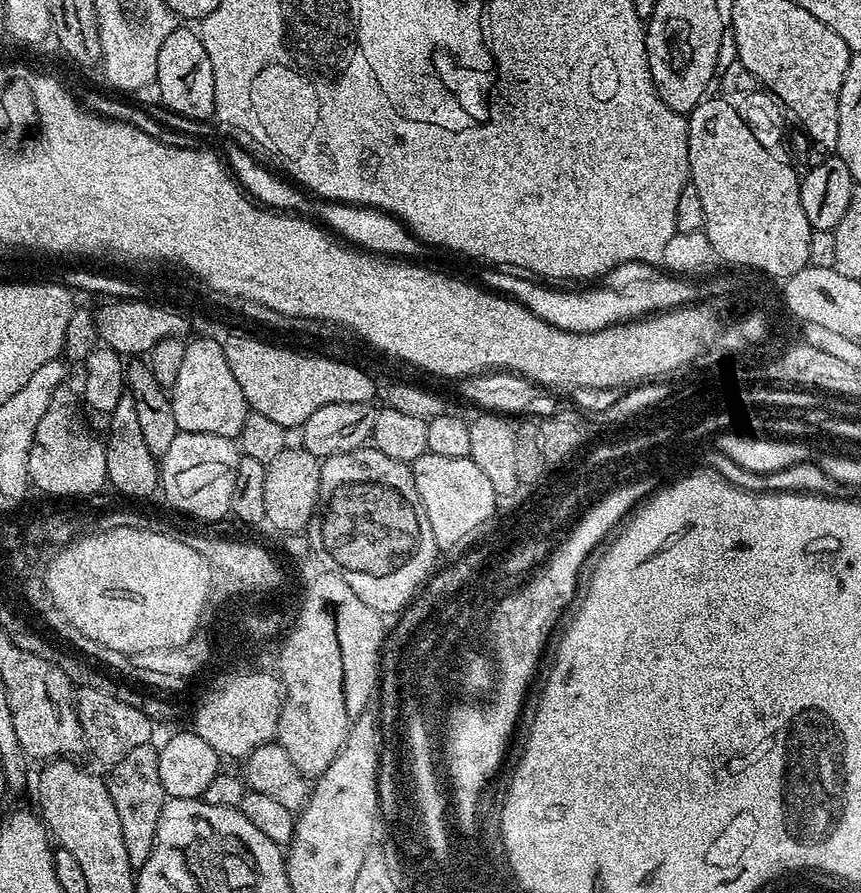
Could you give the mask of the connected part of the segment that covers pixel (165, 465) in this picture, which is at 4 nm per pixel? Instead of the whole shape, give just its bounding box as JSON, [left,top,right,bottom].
[158,431,242,520]

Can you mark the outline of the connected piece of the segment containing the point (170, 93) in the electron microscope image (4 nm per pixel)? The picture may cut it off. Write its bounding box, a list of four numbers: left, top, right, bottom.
[154,26,216,120]

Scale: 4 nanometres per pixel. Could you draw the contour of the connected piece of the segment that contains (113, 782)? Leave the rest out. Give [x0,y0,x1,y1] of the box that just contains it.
[106,742,166,869]

